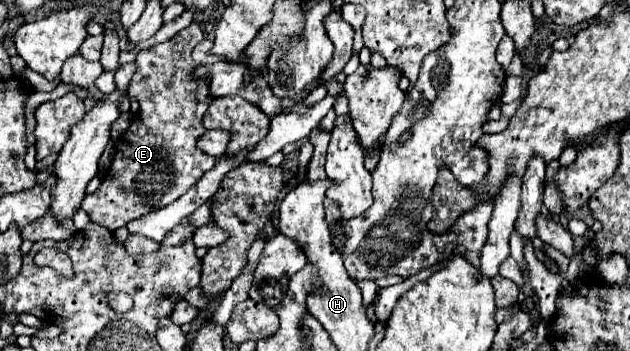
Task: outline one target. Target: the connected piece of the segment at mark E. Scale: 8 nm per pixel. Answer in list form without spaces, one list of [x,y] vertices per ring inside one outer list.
[[[191,22],[171,40],[137,54],[137,72],[133,74],[127,94],[135,96],[139,112],[127,132],[117,140],[113,164],[101,186],[81,202],[87,216],[107,230],[123,228],[131,218],[175,202],[215,166],[217,158],[197,148],[197,140],[205,134],[201,124],[203,114],[213,102],[207,78],[193,76],[197,64],[191,58],[191,50],[201,40],[201,26]]]

